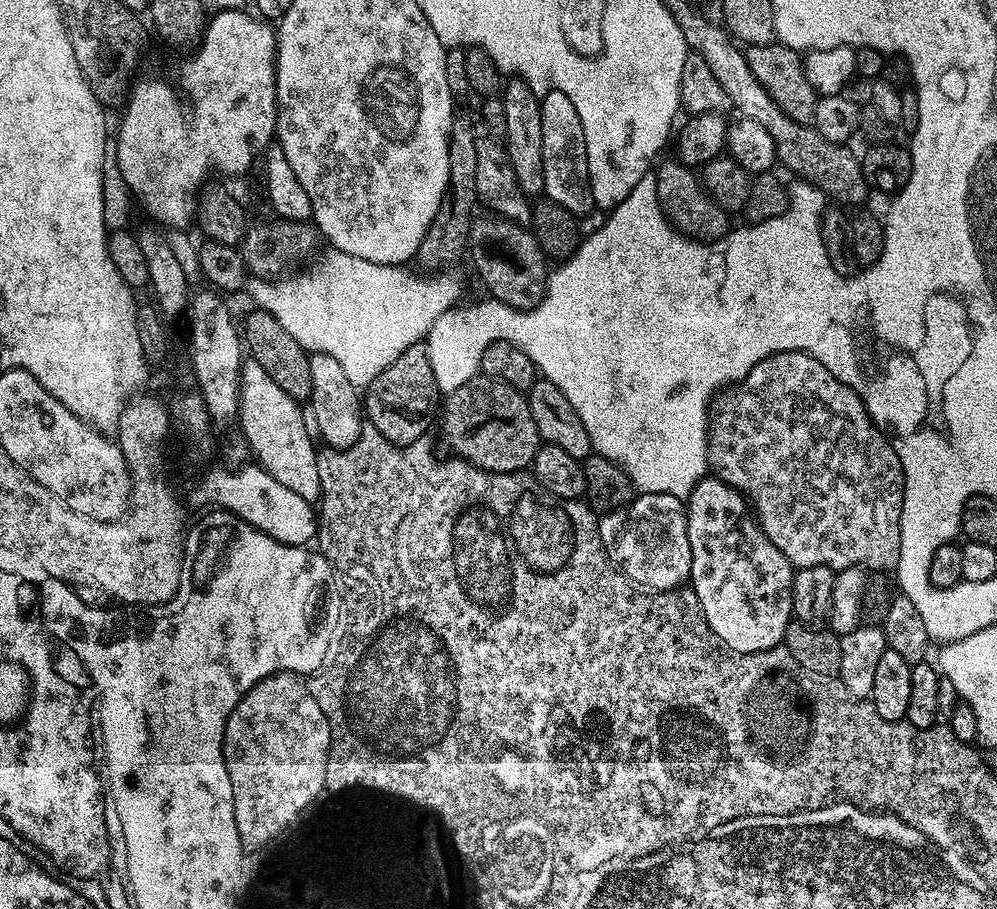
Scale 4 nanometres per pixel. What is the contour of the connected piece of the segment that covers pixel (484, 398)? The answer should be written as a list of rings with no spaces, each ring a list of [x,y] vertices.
[[[473,378],[458,386],[458,390],[447,393],[438,428],[439,424],[444,431],[444,440],[452,451],[449,453],[485,472],[518,472],[527,469],[542,445],[530,414],[527,395],[501,380]]]

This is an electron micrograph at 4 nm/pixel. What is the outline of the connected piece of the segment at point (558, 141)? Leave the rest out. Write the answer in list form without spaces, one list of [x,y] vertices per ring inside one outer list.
[[[545,91],[540,101],[540,109],[542,110],[543,195],[558,206],[570,210],[573,216],[581,218],[594,208],[582,118],[578,118],[574,102],[570,102],[570,98],[566,98],[566,94],[561,92]]]

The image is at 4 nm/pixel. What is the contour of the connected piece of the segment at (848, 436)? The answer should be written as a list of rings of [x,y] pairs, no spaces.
[[[779,352],[755,364],[735,386],[723,389],[712,400],[706,417],[708,422],[708,466],[711,475],[728,484],[748,501],[754,519],[760,529],[786,554],[786,558],[796,568],[806,566],[826,566],[833,570],[842,568],[862,568],[872,572],[891,573],[898,562],[900,553],[900,515],[904,501],[904,471],[898,454],[892,449],[892,441],[876,427],[864,400],[848,385],[843,384],[822,362],[818,362],[805,352]]]

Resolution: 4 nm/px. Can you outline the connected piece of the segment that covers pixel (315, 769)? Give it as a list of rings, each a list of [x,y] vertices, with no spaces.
[[[281,670],[267,680],[259,680],[249,692],[241,698],[238,706],[228,716],[226,730],[224,731],[224,761],[226,762],[226,774],[230,774],[230,786],[234,790],[234,826],[238,826],[238,838],[240,844],[244,847],[245,853],[252,854],[259,848],[264,848],[276,835],[284,828],[288,828],[304,811],[311,809],[316,800],[322,796],[325,791],[324,779],[326,778],[327,760],[330,755],[331,732],[327,725],[325,714],[318,703],[310,694],[310,687],[303,679],[292,670]]]

